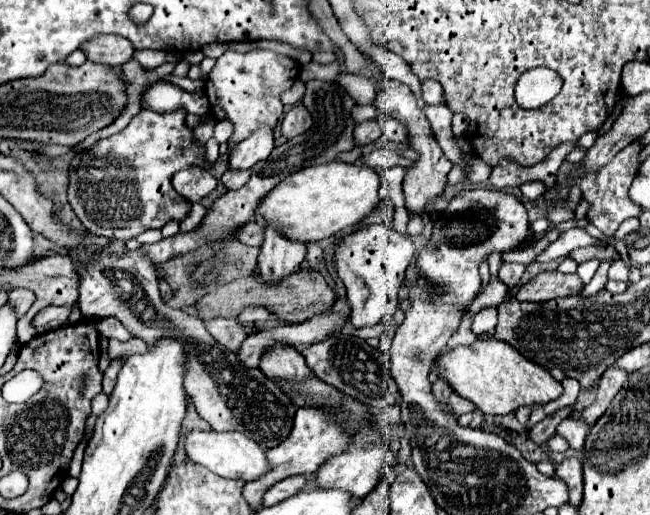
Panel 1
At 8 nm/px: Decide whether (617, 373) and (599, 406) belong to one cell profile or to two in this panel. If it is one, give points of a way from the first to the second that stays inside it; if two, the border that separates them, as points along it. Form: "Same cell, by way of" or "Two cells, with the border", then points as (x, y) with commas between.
Same cell, by way of (610, 390)

